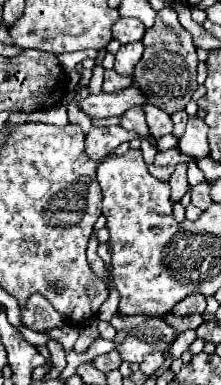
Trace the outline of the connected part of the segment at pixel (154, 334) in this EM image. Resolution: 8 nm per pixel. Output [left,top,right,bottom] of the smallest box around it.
[119,318,177,364]

